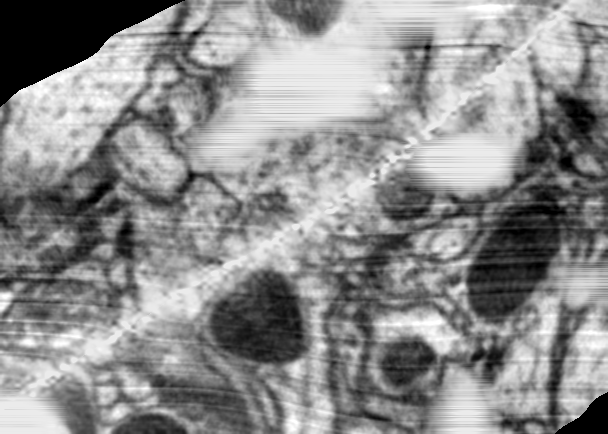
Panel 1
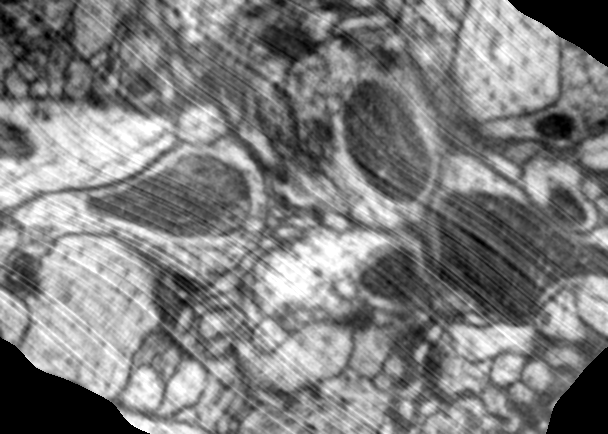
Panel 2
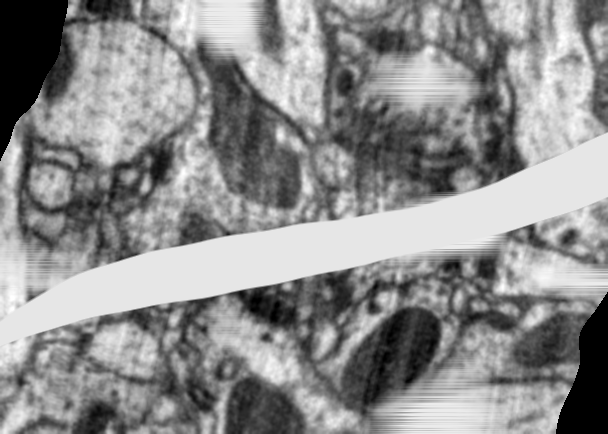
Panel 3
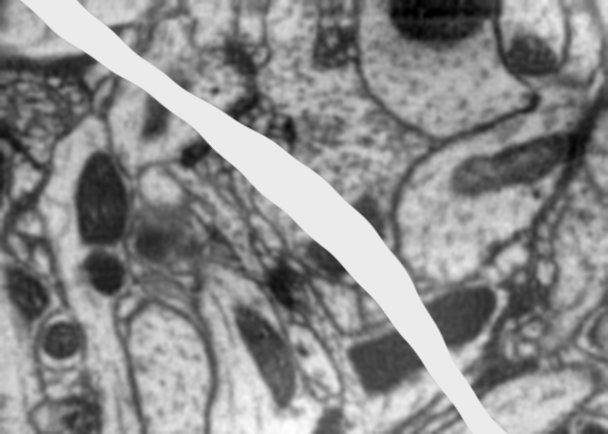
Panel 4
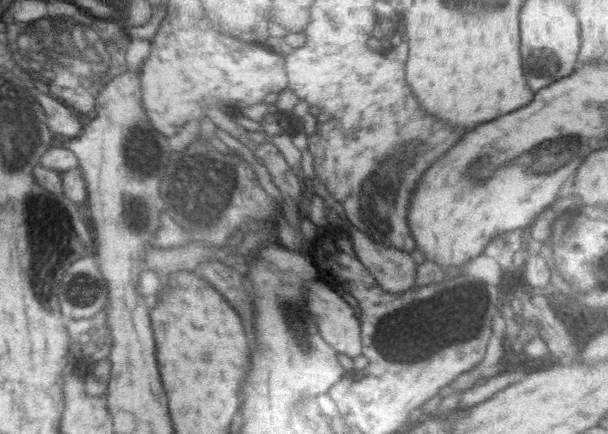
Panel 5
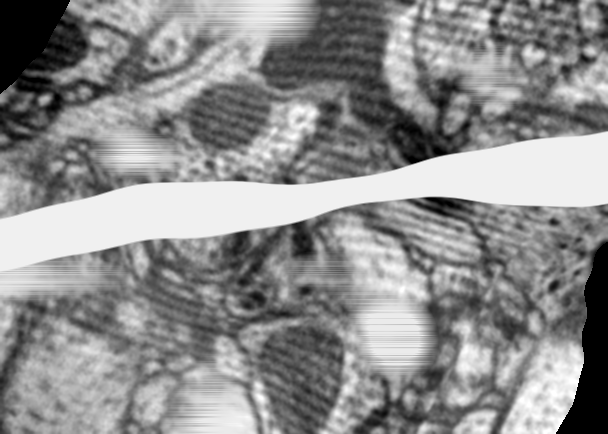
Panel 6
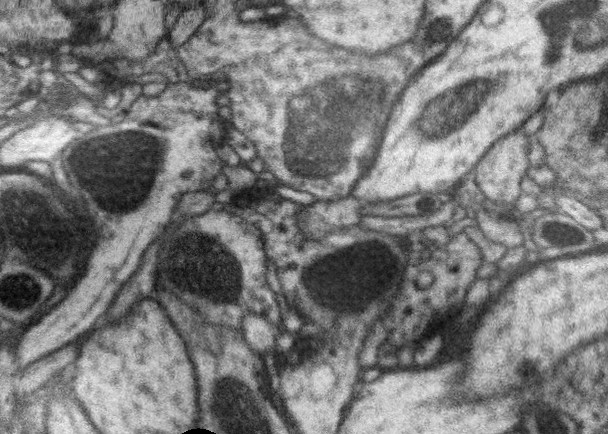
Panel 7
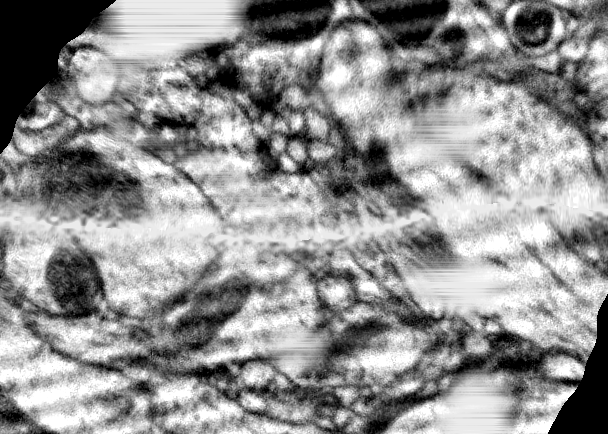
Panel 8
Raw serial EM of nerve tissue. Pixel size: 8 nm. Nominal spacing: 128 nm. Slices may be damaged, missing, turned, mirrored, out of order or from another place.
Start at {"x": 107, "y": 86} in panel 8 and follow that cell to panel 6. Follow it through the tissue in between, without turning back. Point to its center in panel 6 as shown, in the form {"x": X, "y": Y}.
{"x": 472, "y": 432}

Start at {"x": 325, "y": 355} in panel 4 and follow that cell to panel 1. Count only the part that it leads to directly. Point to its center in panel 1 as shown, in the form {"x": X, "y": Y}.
{"x": 403, "y": 353}

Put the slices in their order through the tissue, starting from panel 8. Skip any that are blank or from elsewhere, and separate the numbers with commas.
8, 4, 5, 1, 7, 3, 2, 6

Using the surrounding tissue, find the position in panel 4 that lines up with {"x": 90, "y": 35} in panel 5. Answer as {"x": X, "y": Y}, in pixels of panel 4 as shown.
{"x": 57, "y": 92}

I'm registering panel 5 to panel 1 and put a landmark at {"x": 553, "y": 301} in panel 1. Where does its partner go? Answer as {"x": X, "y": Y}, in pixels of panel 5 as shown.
{"x": 437, "y": 379}

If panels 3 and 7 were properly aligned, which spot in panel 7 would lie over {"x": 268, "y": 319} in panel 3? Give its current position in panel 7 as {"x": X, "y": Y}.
{"x": 217, "y": 137}

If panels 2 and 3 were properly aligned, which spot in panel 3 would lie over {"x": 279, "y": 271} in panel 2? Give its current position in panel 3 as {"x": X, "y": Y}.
{"x": 222, "y": 303}

